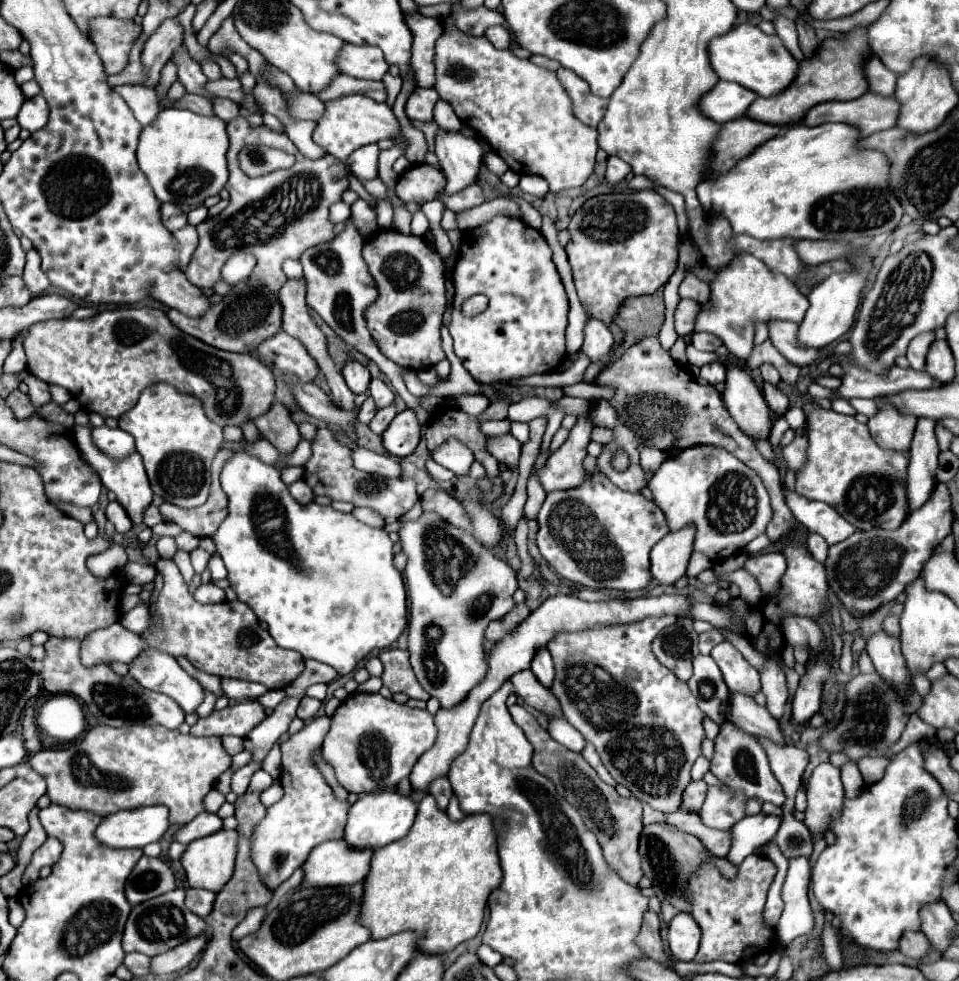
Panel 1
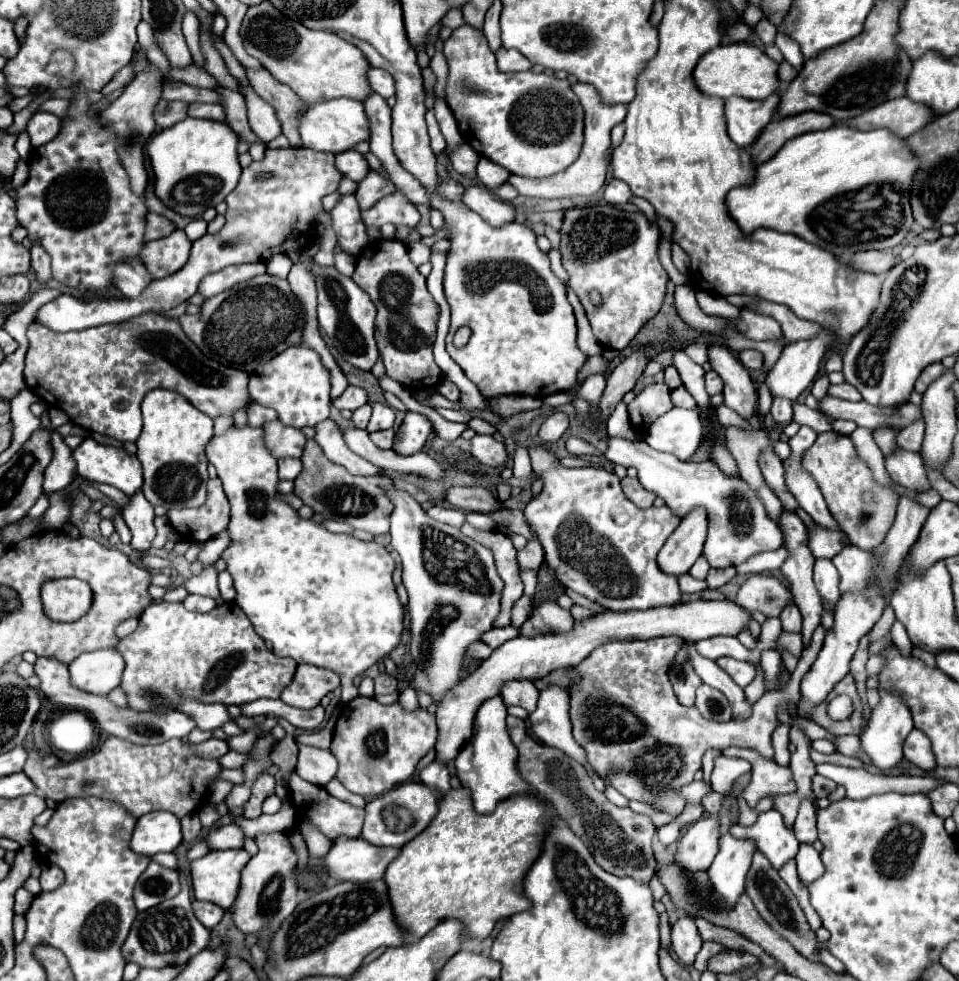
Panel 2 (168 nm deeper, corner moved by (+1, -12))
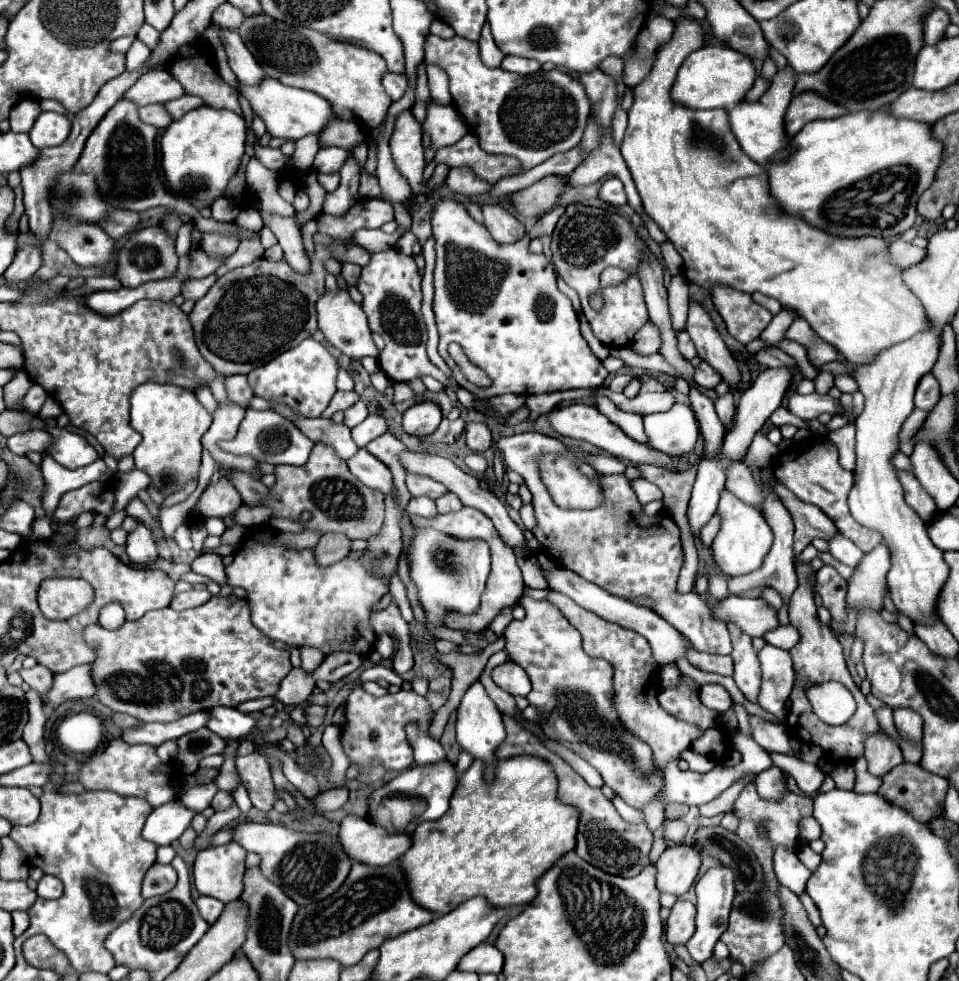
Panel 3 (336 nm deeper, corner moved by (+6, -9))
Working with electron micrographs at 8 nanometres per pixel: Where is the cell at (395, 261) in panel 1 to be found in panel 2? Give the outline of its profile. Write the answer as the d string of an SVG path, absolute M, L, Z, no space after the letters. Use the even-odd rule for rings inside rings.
M373 240L357 258L353 280L373 298L377 306L375 340L387 376L417 392L441 382L441 368L433 360L433 342L439 318L439 306L425 286L425 278L411 262L407 246L399 240Z

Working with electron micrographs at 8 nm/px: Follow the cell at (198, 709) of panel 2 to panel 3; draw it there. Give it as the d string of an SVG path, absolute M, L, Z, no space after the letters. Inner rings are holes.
M214 707L210 709L210 721L208 721L208 729L214 731L216 735L220 735L222 739L246 739L250 735L250 731L258 725L256 719L252 719L246 713L240 713L234 707Z

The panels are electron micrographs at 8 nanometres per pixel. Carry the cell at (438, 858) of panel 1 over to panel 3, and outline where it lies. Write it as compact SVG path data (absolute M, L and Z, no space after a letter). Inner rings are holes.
M512 757L512 759L498 759L494 763L494 779L492 781L486 781L484 779L484 761L476 759L470 769L460 777L460 783L450 799L450 809L436 821L426 821L426 823L420 823L414 831L414 843L412 847L404 853L404 857L400 859L402 863L402 869L406 871L408 875L408 885L410 885L410 891L412 891L412 897L418 905L422 907L428 907L428 911L434 911L434 913L448 913L452 909L456 909L460 903L472 899L472 897L478 897L478 895L484 895L494 907L510 907L510 905L522 905L522 903L530 903L536 893L538 893L538 887L536 887L536 881L540 879L540 875L544 875L544 871L548 871L548 867L552 867L556 863L556 859L560 859L560 855L566 855L568 851L574 851L576 847L576 831L578 831L578 819L580 819L580 811L576 811L576 807L568 807L566 803L560 803L556 799L556 791L558 791L558 779L556 779L556 773L554 773L554 767L548 765L546 759L540 759L540 757Z

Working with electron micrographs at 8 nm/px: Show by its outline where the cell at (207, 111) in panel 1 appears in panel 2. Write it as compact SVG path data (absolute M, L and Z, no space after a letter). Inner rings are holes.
M159 100L157 106L155 106L155 112L153 112L157 126L169 128L169 126L185 120L187 118L187 108L189 108L187 102L177 102L177 100L175 102L165 102L165 100Z

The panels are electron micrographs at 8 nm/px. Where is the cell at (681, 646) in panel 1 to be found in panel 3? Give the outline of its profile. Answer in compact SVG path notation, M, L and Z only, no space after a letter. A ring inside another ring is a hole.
M680 683L680 687L676 687L676 689L660 691L658 703L670 715L676 715L676 719L682 719L686 723L700 727L700 731L714 727L716 719L718 719L718 713L708 711L708 707L704 707L700 703L696 691L692 691L692 687L688 687L686 683Z

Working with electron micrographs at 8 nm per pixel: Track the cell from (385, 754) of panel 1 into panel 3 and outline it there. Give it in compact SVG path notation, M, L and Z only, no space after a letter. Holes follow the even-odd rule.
M354 687L346 703L348 725L342 733L342 747L352 763L360 765L360 773L368 773L374 759L382 761L388 771L402 771L414 763L412 747L406 739L404 727L408 723L418 723L420 727L430 725L430 703L426 697L416 695L414 691L398 691L394 695L372 697L362 687Z

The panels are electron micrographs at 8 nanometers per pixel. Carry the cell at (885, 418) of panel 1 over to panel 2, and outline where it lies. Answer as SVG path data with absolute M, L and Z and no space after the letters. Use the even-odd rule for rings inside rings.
M897 448L893 454L889 454L889 458L885 458L885 470L895 484L907 490L925 492L931 488L925 476L921 456L917 452Z

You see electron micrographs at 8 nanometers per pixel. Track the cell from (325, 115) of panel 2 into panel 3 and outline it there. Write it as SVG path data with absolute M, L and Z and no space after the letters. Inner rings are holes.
M272 77L262 79L256 87L238 85L238 91L250 103L252 111L266 123L268 133L278 139L298 141L298 139L306 137L308 133L320 133L324 129L324 125L328 123L328 119L336 117L330 103L326 99L322 99L320 95L314 95L312 91L282 85L278 79L272 79Z

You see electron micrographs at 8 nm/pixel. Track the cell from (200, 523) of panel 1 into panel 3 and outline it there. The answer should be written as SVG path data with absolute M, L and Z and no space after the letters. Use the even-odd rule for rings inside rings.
M220 479L216 485L210 485L202 497L198 499L196 507L192 509L192 515L196 519L208 519L208 517L226 517L234 513L242 505L240 493L234 489L234 485L228 479Z

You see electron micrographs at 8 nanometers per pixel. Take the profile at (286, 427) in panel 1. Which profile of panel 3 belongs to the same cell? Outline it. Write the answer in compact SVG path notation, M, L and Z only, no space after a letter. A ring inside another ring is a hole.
M230 375L226 377L226 393L228 393L228 399L242 405L242 407L248 407L248 401L252 399L252 389L246 381L244 375Z

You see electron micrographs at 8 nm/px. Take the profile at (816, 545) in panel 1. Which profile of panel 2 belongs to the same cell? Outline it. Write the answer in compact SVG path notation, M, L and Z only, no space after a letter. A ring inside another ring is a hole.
M817 558L813 572L815 572L815 586L817 586L819 594L827 602L835 604L841 598L841 594L839 594L839 588L837 588L839 586L839 574L837 574L833 562L825 560L825 558L823 560Z

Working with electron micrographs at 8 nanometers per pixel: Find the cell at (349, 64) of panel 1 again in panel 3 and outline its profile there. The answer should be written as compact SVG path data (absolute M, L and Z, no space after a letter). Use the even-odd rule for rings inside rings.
M386 73L384 79L382 79L382 85L384 85L386 93L394 101L398 101L406 93L406 89L408 89L408 77L404 73Z

